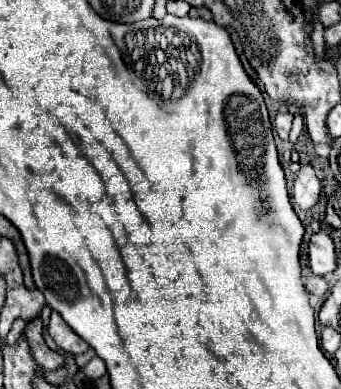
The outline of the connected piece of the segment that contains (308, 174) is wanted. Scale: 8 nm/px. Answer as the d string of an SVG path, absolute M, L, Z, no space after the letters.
M304 163L302 169L298 171L298 175L294 179L294 187L292 187L294 203L304 213L310 213L314 209L314 205L320 201L320 193L322 193L322 185L320 185L312 165Z

